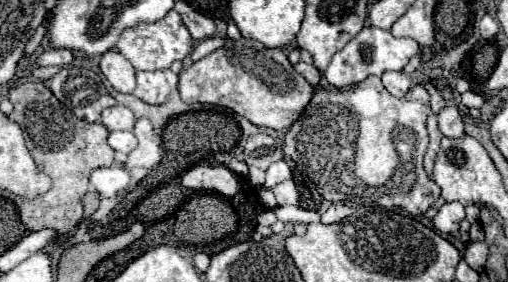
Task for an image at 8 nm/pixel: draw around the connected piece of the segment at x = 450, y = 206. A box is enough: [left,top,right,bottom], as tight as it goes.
[433,202,465,234]

